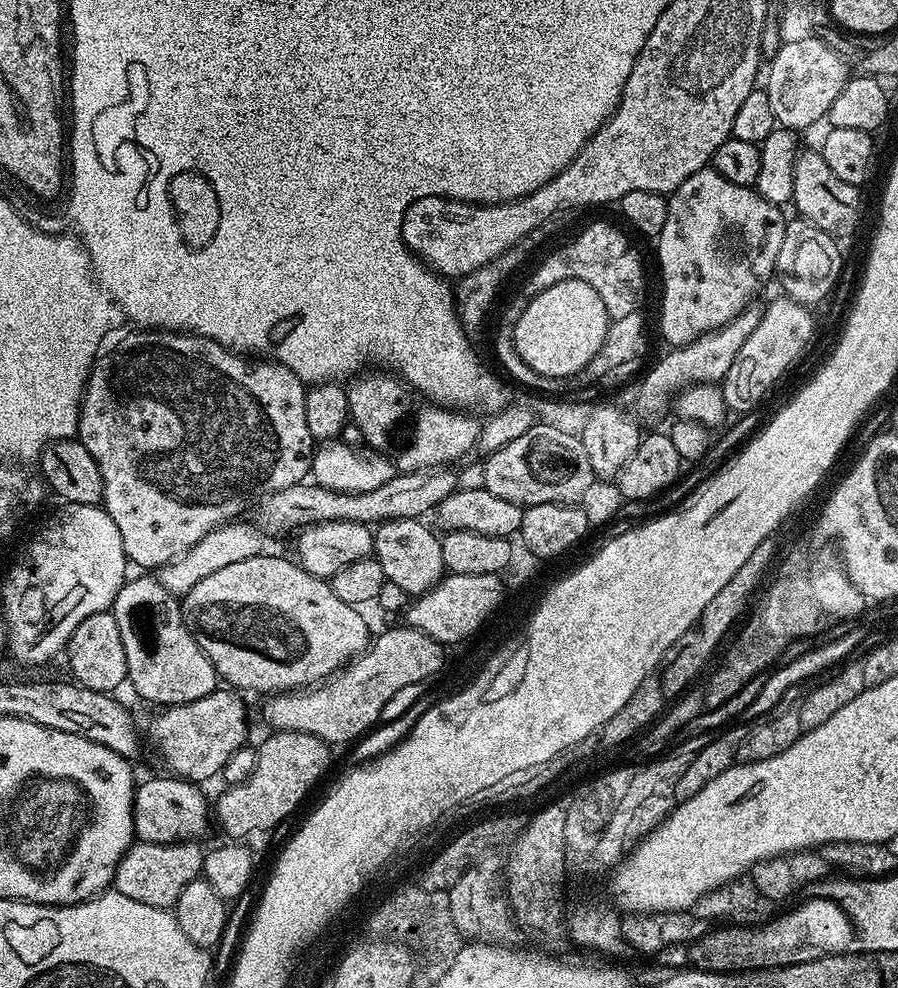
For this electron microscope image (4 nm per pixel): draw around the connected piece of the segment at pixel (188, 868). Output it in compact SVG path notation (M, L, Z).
M196 842L178 844L145 844L133 843L116 867L116 877L111 887L118 894L126 894L126 898L134 898L134 902L146 902L146 906L175 909L178 894L194 880L201 879L204 871L203 847Z

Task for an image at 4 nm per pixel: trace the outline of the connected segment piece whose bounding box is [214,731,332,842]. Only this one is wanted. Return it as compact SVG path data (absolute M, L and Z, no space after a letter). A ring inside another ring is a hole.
M273 731L272 736L268 736L261 742L260 748L255 749L256 761L254 770L240 784L225 787L224 793L217 800L214 800L214 820L220 823L222 831L233 841L240 842L251 832L264 832L267 828L272 828L275 824L280 824L300 803L304 800L304 795L319 782L324 776L324 771L328 768L332 756L329 745L317 738L314 734L305 732L278 732Z

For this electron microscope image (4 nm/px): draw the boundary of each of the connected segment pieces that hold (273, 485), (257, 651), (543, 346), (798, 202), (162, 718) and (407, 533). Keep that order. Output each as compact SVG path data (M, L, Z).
M136 330L133 333L133 336L126 337L113 352L105 351L93 364L92 373L88 375L88 384L84 388L84 397L80 399L76 436L82 446L90 450L90 458L94 458L94 462L98 464L104 487L102 507L110 514L110 518L114 518L118 534L122 534L125 556L135 567L136 564L140 567L137 569L159 570L164 564L186 554L207 532L214 531L233 519L232 495L235 492L248 492L253 488L256 494L267 494L307 481L312 471L314 441L309 427L306 426L306 385L286 365L267 358L252 359L247 355L231 352L226 346L210 338L193 336L191 332Z
M261 554L246 558L245 561L231 563L222 570L217 570L214 574L209 574L202 582L198 582L193 589L184 594L180 600L180 613L184 619L184 625L190 630L190 634L198 642L198 646L206 654L206 658L210 658L210 662L216 668L216 675L221 681L224 680L225 685L231 686L233 689L239 690L241 693L248 692L264 692L263 694L275 694L278 692L294 692L302 688L311 688L325 680L329 676L333 676L340 671L349 660L356 659L370 643L370 635L368 636L368 624L364 621L364 616L359 607L355 604L347 604L342 602L342 598L338 598L338 594L334 594L331 583L327 579L315 576L301 568L295 559L283 560L280 556L268 556L269 554Z
M567 280L558 282L558 286L550 286L550 290L542 290L542 294L534 297L530 306L522 310L522 318L518 318L514 330L514 344L522 361L538 374L554 378L573 376L602 349L609 323L606 306L602 298L598 298L594 286Z
M819 150L801 151L796 157L794 170L794 194L792 206L798 210L797 215L818 226L824 233L829 233L838 240L851 237L854 225L860 221L858 206L860 204L859 189L848 182L842 182L830 166L826 166L826 158L822 158Z
M217 690L206 694L206 698L198 698L194 702L185 704L170 704L159 709L160 712L148 724L146 744L160 755L160 760L165 764L167 771L182 780L201 782L208 780L212 775L219 773L234 754L234 750L245 747L248 736L248 724L244 721L245 697L236 690Z
M423 519L384 520L375 525L372 537L374 559L382 566L385 580L394 582L394 586L402 586L409 597L415 598L428 592L440 580L444 579L446 569L442 562L442 546L440 536L432 533L424 525Z

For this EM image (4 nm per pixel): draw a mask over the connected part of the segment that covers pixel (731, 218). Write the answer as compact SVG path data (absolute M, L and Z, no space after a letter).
M711 166L690 174L690 178L686 178L686 182L682 182L682 186L678 186L667 197L667 202L666 226L662 226L659 237L655 241L656 256L660 259L660 276L664 279L664 301L660 304L660 332L669 340L669 345L679 346L697 340L702 334L713 332L724 324L729 324L735 316L755 301L752 299L755 298L756 291L767 282L768 275L771 277L775 273L778 250L782 247L784 237L786 216L780 213L783 211L777 205L762 199L752 188L743 188L734 182L726 182L726 178L722 178L722 174L715 172Z

